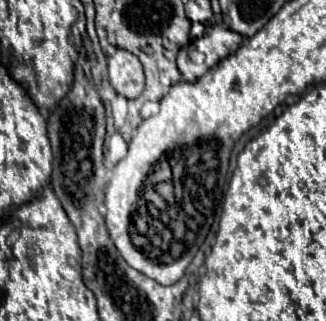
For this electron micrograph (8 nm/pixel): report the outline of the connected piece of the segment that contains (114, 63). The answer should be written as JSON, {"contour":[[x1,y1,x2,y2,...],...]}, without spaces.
{"contour":[[117,49,109,57,109,81,119,95,127,99,139,97,145,83,141,61,127,49]]}

